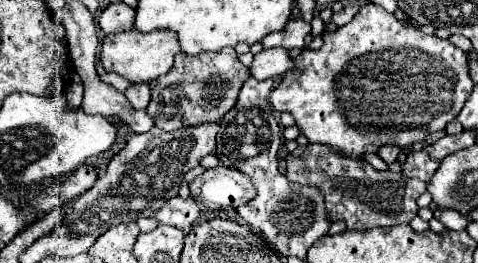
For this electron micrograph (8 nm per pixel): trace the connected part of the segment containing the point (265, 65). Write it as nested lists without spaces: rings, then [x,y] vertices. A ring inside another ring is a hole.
[[[271,48],[271,50],[261,50],[255,54],[253,64],[249,68],[249,74],[257,80],[273,78],[273,76],[283,76],[287,70],[291,70],[291,56],[283,48]]]

